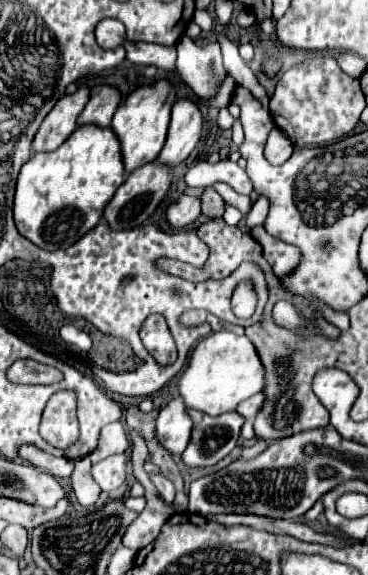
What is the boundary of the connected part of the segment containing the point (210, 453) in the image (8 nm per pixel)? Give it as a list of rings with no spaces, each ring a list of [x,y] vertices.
[[[192,408],[186,412],[194,422],[190,444],[182,454],[182,462],[188,468],[214,466],[232,452],[244,424],[244,418],[238,412],[228,412],[222,416],[208,416]]]

